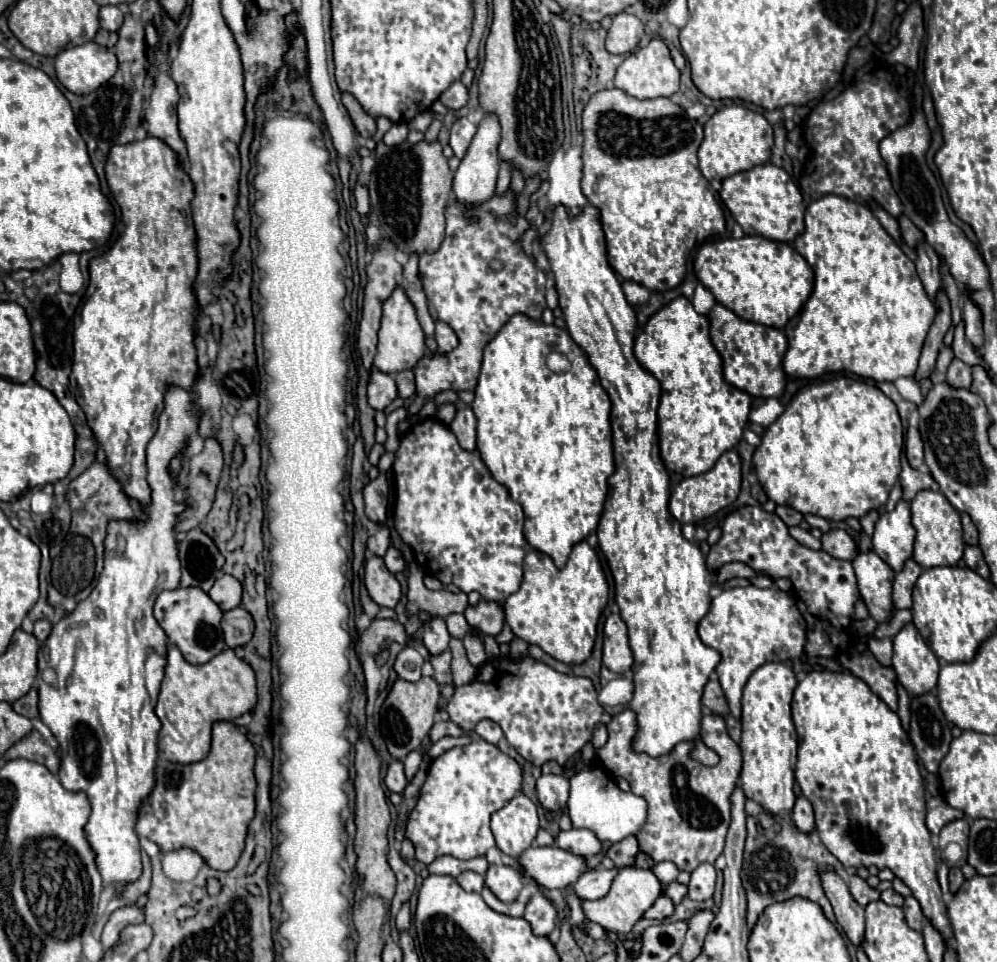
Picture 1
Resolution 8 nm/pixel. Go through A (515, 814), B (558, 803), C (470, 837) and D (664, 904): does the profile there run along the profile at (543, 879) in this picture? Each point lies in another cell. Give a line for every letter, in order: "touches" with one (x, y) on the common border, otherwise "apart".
A: touches (525, 849)
B: apart
C: apart
D: apart

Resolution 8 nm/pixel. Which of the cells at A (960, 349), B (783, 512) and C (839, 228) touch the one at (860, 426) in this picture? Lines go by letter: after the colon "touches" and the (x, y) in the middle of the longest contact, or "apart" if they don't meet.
A: apart
B: touches (793, 508)
C: touches (825, 376)

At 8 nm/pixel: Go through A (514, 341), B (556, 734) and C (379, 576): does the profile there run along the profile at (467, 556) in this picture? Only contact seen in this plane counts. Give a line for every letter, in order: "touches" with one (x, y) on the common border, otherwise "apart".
A: touches (509, 495)
B: apart
C: apart

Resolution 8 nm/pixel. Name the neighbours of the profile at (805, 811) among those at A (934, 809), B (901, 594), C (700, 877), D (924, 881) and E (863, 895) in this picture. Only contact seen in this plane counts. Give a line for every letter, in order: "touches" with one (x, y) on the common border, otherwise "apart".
A: apart
B: apart
C: apart
D: touches (812, 809)
E: apart

